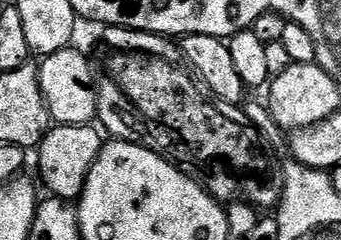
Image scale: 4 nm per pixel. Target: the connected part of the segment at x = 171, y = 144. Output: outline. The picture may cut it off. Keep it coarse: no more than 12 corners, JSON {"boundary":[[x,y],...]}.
{"boundary":[[104,27],[98,123],[221,204],[276,209],[285,164],[179,42]]}

